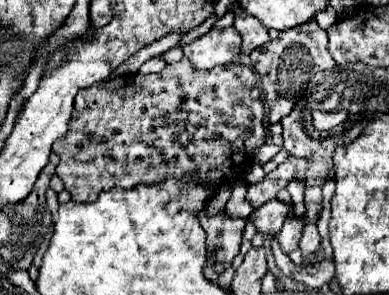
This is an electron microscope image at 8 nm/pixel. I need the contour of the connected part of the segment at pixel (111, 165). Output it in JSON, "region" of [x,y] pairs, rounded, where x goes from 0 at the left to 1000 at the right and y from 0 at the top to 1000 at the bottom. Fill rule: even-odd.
{"region":[[[470,190],[470,203],[429,217],[409,251],[321,251],[203,312],[172,461],[152,468],[136,502],[157,529],[147,590],[188,685],[244,685],[260,651],[296,631],[347,637],[352,624],[409,624],[424,597],[517,583],[517,624],[537,617],[553,637],[527,685],[537,692],[573,624],[625,610],[645,569],[650,542],[640,536],[692,461],[681,393],[686,373],[666,258],[640,224],[604,210],[542,237],[506,237]]]}

